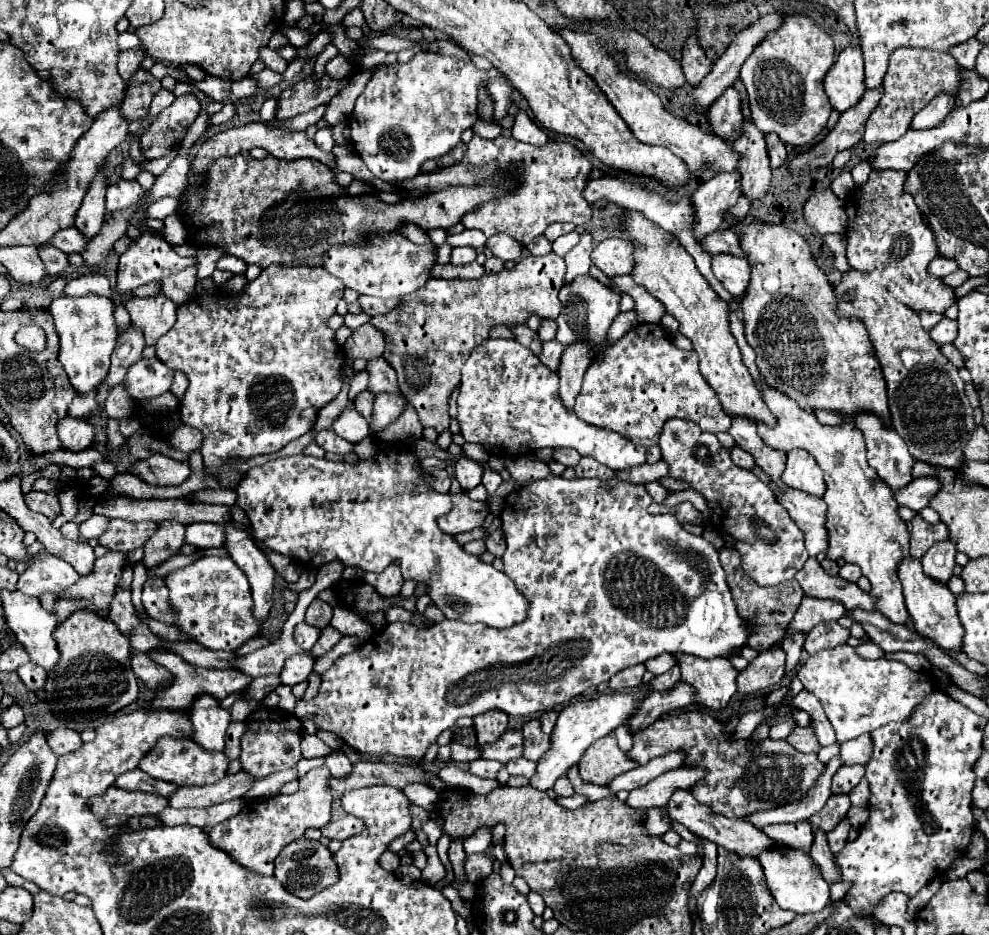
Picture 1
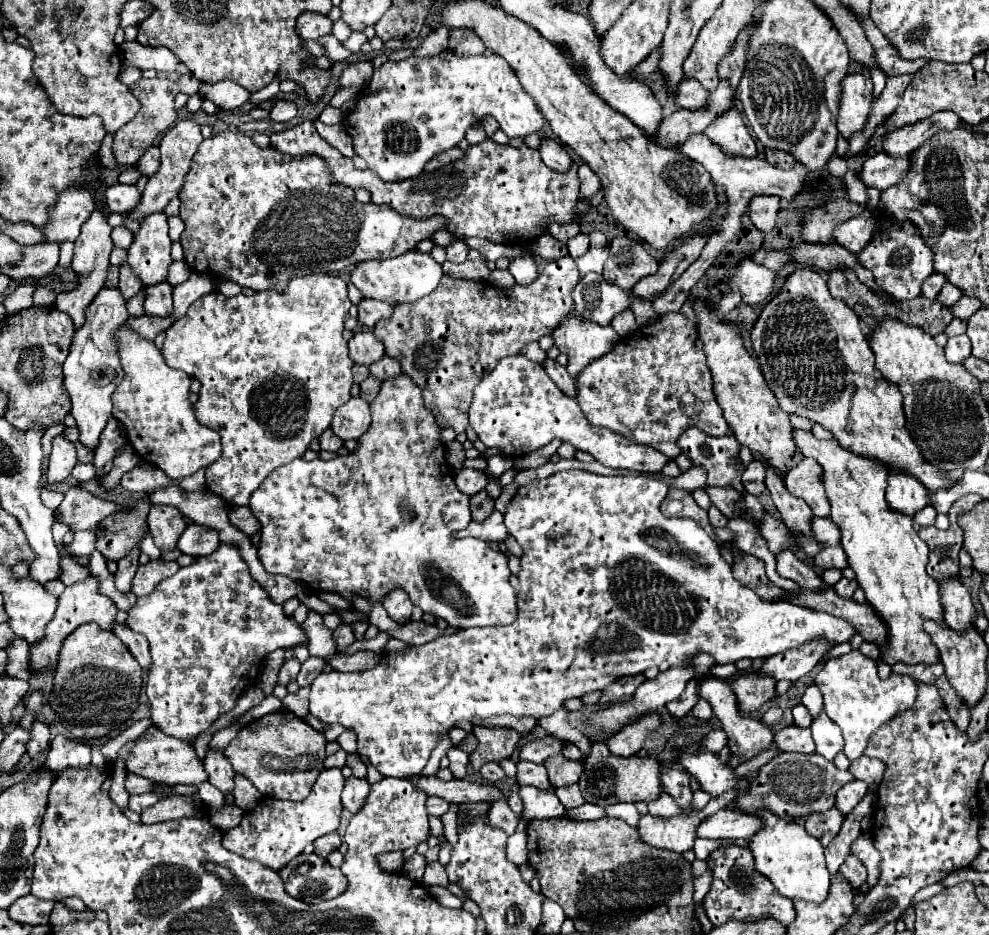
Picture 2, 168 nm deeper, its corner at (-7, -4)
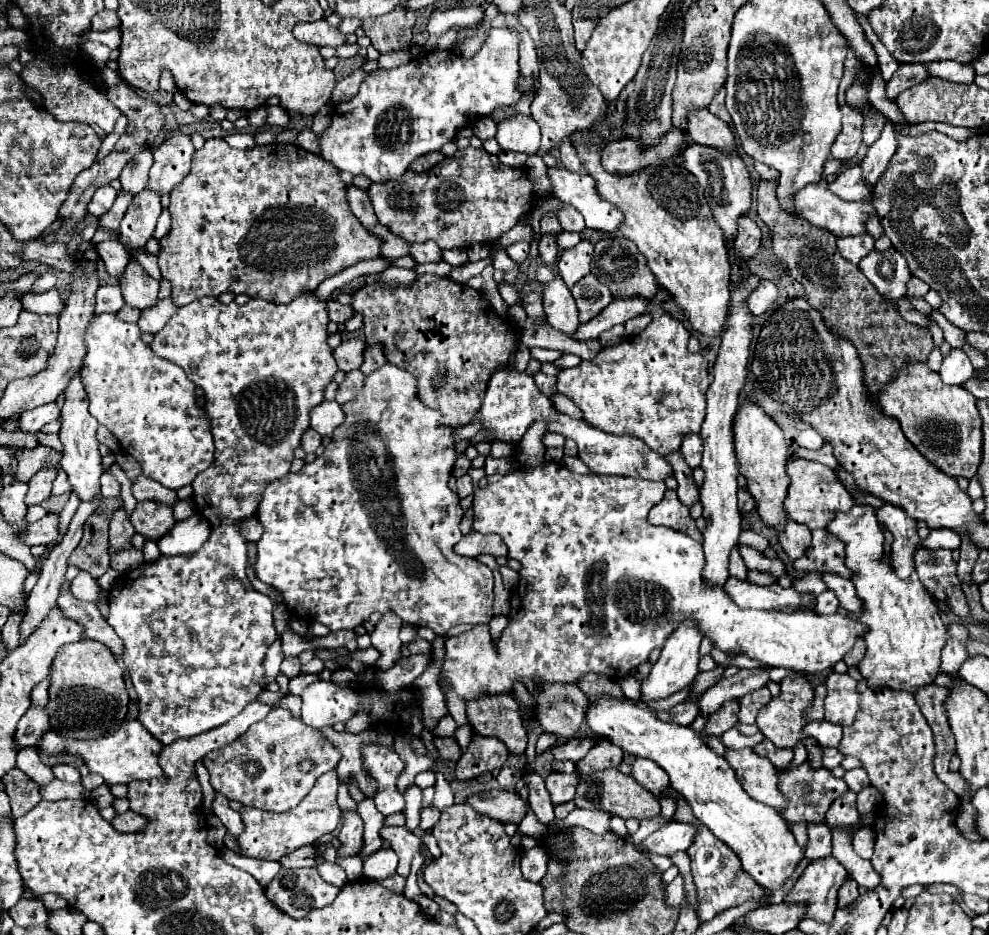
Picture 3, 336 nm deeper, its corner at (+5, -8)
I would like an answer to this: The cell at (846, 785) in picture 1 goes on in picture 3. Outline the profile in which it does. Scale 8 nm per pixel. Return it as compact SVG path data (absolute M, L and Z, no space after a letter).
M846 792L842 796L838 796L832 804L830 810L826 812L826 822L832 826L848 826L858 822L860 814L856 810L856 794L854 792Z

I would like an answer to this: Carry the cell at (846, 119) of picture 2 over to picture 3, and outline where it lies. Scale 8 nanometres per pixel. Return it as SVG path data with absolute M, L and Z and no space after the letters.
M850 104L842 106L842 130L832 144L832 158L850 160L856 156L862 142L862 114Z

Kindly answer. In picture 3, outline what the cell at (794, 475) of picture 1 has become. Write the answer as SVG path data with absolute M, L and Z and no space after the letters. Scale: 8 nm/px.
M798 458L798 460L788 462L786 472L790 476L790 486L788 486L788 494L784 500L784 510L790 520L802 522L810 530L824 528L826 520L830 520L830 512L836 512L836 510L846 512L846 510L850 510L850 504L854 504L854 500L848 494L848 490L844 488L844 484L834 480L834 472L828 466Z

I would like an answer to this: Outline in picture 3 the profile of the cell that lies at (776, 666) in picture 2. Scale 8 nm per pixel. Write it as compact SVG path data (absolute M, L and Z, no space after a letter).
M754 668L754 670L740 670L738 674L724 678L716 682L712 688L704 692L700 698L700 714L712 714L716 712L726 700L736 700L748 692L754 692L762 686L766 686L770 680L770 674L766 668Z

